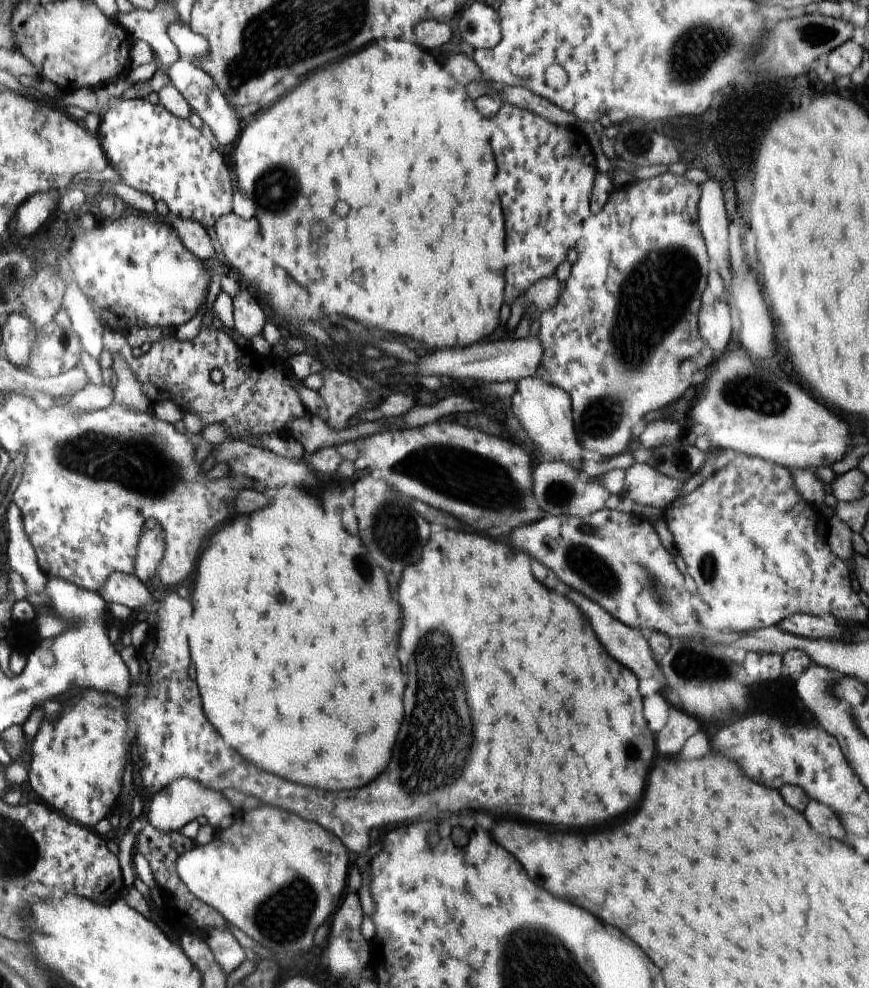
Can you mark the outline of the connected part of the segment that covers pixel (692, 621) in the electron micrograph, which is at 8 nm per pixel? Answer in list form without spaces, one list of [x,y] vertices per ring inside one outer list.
[[[606,507],[587,517],[546,514],[533,525],[515,528],[512,540],[520,550],[528,552],[534,560],[550,568],[572,590],[578,590],[596,604],[604,606],[608,614],[630,628],[649,628],[670,638],[694,640],[694,636],[698,636],[702,630],[690,604],[692,596],[685,586],[684,575],[678,571],[674,556],[662,546],[652,523],[644,516],[613,511]]]

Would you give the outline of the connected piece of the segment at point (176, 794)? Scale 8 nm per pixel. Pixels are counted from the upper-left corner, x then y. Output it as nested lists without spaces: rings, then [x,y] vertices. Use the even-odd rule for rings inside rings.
[[[189,778],[176,779],[172,784],[164,787],[164,790],[157,792],[150,804],[149,811],[145,815],[148,821],[158,832],[173,833],[182,832],[185,824],[196,820],[199,817],[206,817],[212,828],[222,828],[226,830],[234,820],[236,811],[222,797],[221,792],[216,792],[200,786],[199,782]]]

